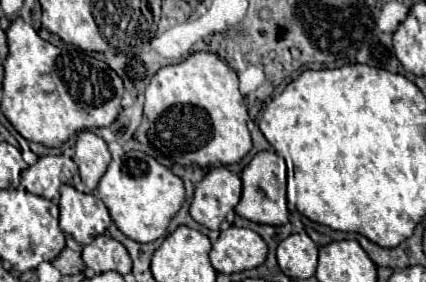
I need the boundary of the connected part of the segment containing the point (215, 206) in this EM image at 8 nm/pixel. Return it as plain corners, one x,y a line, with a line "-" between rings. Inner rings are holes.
225,166
211,168
205,178
195,186
191,202
191,216
199,224
211,230
219,230
227,216
233,216
237,202
241,200
241,178

